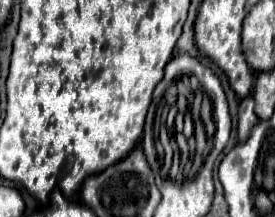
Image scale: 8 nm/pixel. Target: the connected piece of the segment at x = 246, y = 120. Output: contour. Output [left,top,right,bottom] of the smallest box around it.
[238,94,258,142]

